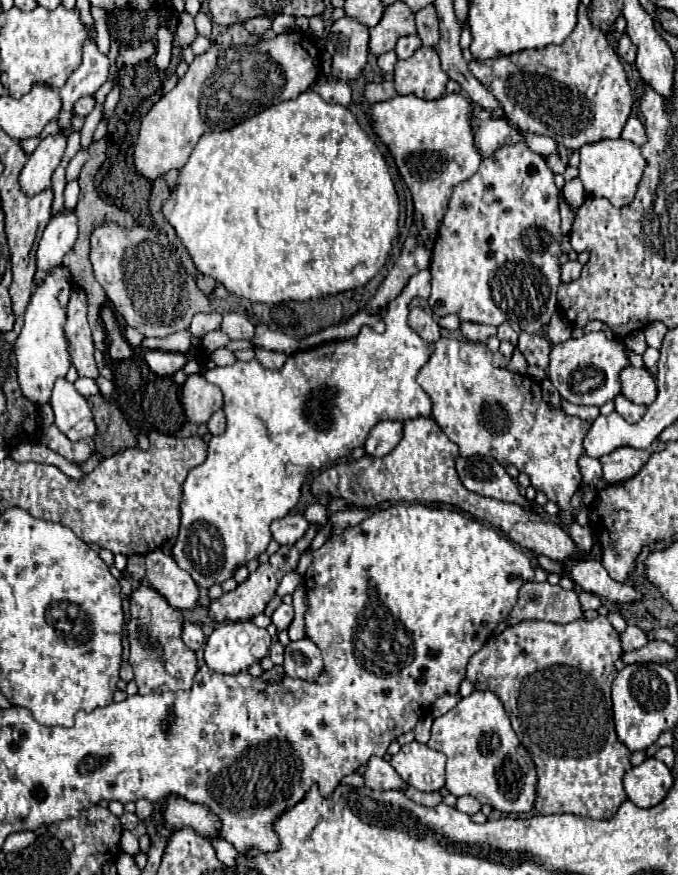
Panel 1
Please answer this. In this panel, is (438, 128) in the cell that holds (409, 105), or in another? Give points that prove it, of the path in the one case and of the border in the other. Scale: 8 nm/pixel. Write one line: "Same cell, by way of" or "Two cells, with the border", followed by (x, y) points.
Same cell, by way of (421, 122)

